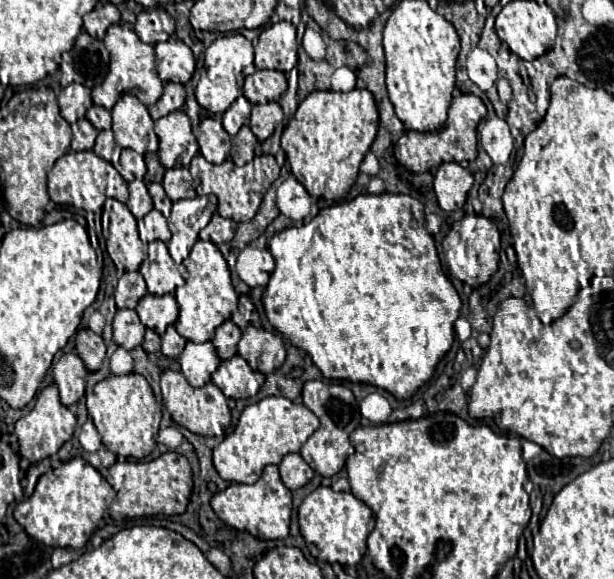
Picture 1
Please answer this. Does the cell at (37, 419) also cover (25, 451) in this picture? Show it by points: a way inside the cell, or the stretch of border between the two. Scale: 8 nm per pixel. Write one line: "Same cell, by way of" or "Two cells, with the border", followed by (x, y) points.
Same cell, by way of (39, 435)

